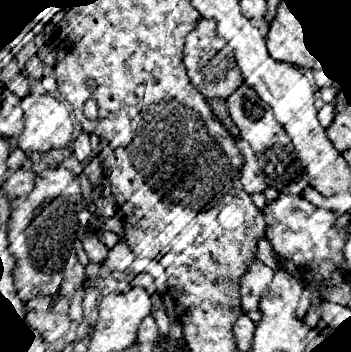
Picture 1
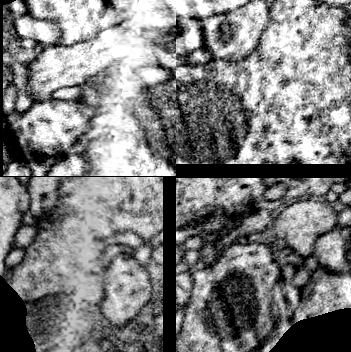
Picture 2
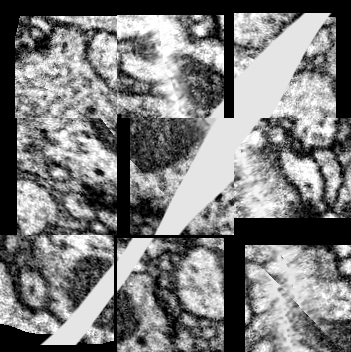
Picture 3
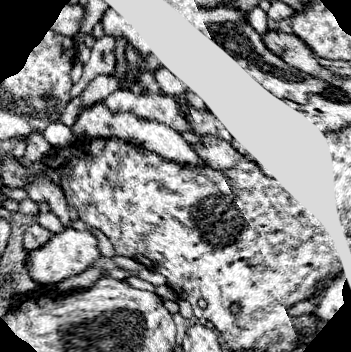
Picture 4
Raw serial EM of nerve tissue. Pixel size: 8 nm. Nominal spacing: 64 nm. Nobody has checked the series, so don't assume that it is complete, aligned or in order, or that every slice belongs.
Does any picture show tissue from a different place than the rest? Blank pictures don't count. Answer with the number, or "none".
none

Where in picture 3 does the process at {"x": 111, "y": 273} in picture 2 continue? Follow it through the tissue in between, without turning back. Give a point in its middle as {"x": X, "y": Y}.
{"x": 202, "y": 284}

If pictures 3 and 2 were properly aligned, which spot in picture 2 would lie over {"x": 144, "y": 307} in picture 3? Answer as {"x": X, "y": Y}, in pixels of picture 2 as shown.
{"x": 201, "y": 303}

